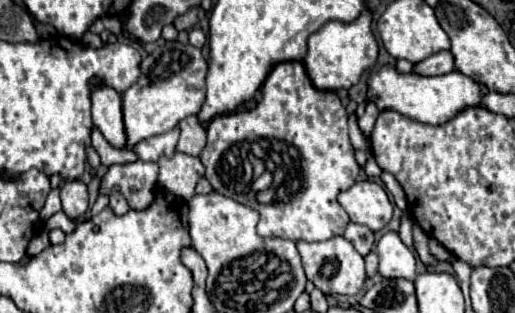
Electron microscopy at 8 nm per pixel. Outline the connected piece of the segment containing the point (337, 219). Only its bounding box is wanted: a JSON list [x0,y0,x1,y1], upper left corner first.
[199,61,359,241]

